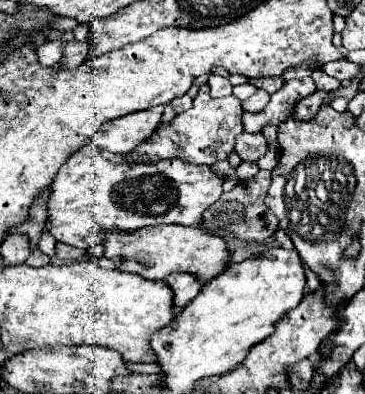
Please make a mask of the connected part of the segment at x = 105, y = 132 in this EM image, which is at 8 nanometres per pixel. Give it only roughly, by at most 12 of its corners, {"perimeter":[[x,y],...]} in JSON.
{"perimeter":[[163,107],[129,113],[101,127],[97,147],[129,153],[161,123]]}

